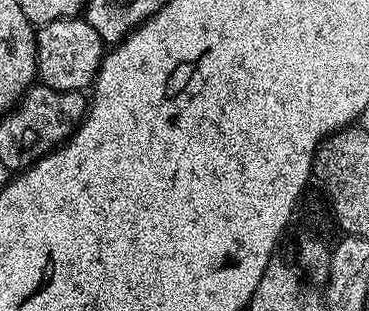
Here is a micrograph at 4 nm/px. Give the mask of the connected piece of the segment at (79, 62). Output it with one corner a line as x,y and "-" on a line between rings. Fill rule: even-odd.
83,16
59,18
36,30
36,73
43,85
55,90
87,91
95,82
106,53
106,43

